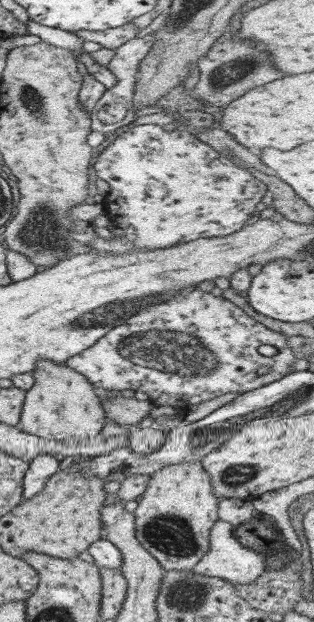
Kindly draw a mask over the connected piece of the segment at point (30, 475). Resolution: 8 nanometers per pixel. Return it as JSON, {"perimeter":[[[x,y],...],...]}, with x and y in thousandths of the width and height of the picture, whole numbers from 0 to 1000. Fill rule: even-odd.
{"perimeter":[[[137,728],[118,732],[118,735],[99,735],[89,752],[70,767],[67,786],[73,786],[73,793],[67,805],[80,807],[105,796],[118,796],[118,789],[137,786],[150,767],[169,764],[191,751],[191,743],[188,735]]]}

